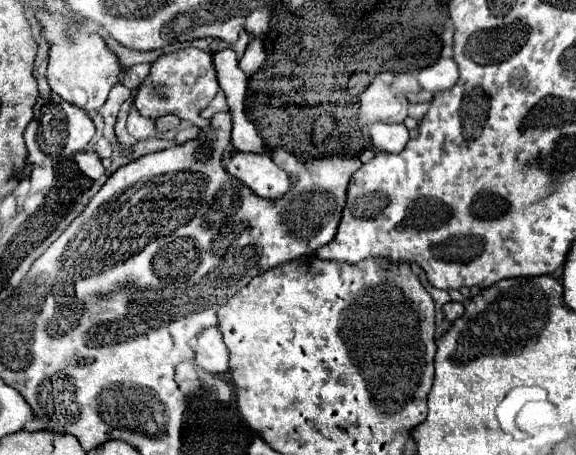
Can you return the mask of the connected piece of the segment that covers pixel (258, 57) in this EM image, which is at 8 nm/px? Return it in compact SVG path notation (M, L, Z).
M254 38L248 44L248 48L246 48L246 52L244 52L242 60L240 60L240 68L246 74L256 74L260 70L262 62L264 62L264 46L262 46L262 40L260 38Z

